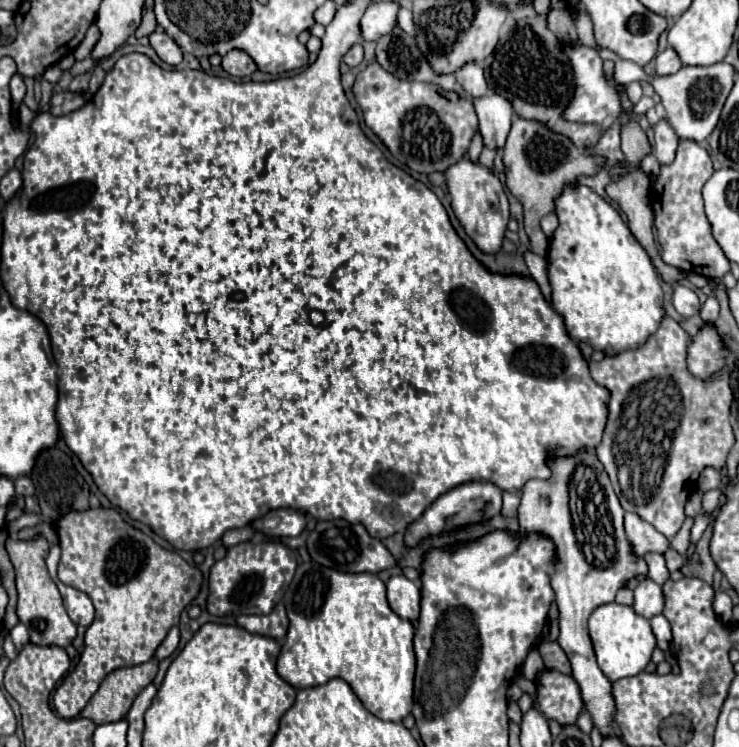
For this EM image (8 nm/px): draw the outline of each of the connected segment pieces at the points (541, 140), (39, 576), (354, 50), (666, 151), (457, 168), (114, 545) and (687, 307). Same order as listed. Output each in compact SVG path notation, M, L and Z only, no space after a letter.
M524 118L512 120L512 130L508 134L506 146L504 146L504 174L506 174L506 186L516 196L524 208L524 230L530 238L532 252L538 256L546 256L548 252L548 238L544 236L540 228L540 220L554 212L556 198L562 194L566 186L574 186L578 176L594 176L604 164L604 156L590 156L578 150L572 140L566 136L554 134L544 124Z
M44 536L36 540L6 540L6 550L10 556L10 562L16 570L16 588L18 588L18 618L30 632L30 642L40 646L60 646L66 648L76 638L76 624L68 618L62 596L50 578L46 570L46 556L50 550L50 544Z
M354 44L354 46L346 52L346 56L344 56L344 62L346 62L350 68L358 66L362 60L364 60L364 50L362 50L360 44Z
M658 122L654 126L654 136L656 136L654 156L658 158L658 162L662 166L672 164L674 156L676 156L676 148L678 148L678 136L674 134L672 126L668 122Z
M464 156L458 164L450 166L446 170L446 184L450 190L452 198L452 210L466 230L466 234L474 240L474 244L486 252L486 254L496 254L502 248L504 232L510 220L510 210L508 210L508 198L504 194L504 188L500 180L482 164L474 164Z
M112 508L70 512L56 522L62 558L58 578L86 592L96 608L96 618L86 630L84 652L74 672L56 688L52 704L64 718L76 718L98 690L104 676L116 668L148 662L168 630L178 624L180 612L196 598L202 574L178 554L164 550L150 536L128 526Z
M674 284L672 302L674 302L674 308L678 310L678 314L682 318L692 318L694 314L700 312L700 300L698 300L696 292L682 286L682 284Z

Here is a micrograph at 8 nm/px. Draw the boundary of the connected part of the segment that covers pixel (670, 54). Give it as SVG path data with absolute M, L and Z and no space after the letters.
M666 48L664 52L660 52L656 56L656 74L658 76L666 76L666 74L674 74L682 68L682 62L678 58L678 54L672 48Z

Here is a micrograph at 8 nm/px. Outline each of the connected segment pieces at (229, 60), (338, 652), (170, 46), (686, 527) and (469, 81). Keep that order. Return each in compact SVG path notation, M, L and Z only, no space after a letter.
M230 50L222 58L222 68L232 76L250 76L256 70L256 62L242 50Z
M302 562L284 594L284 606L290 628L276 662L276 670L290 686L310 688L326 684L332 678L342 678L350 684L364 708L380 720L402 722L402 718L410 714L416 668L412 646L414 626L390 610L386 586L376 574L348 574L320 566L316 562Z
M156 28L150 34L150 46L156 50L156 54L170 66L176 66L182 62L182 50L180 46L164 32L164 28Z
M686 518L680 532L670 540L670 548L674 548L678 554L686 554L688 542L690 542L690 526L694 524L694 518Z
M470 62L470 64L462 66L456 72L456 80L464 88L466 96L470 96L470 98L486 96L486 92L488 92L488 86L486 86L486 80L484 80L484 70L482 70L480 64Z

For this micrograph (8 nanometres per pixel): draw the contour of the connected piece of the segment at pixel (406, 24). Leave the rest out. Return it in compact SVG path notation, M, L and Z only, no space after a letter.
M400 8L400 14L398 14L398 26L410 34L414 30L414 24L412 24L412 12L408 8Z

